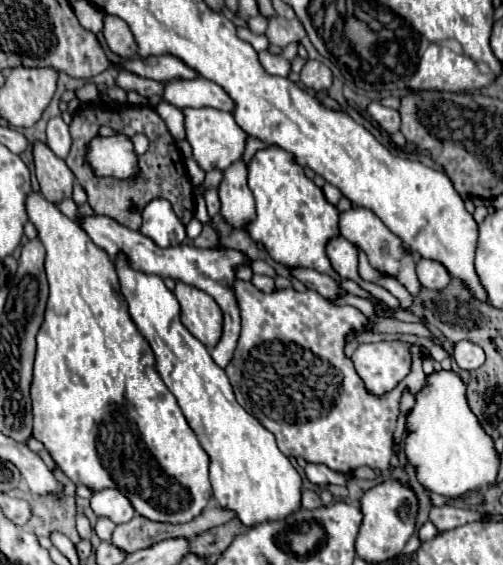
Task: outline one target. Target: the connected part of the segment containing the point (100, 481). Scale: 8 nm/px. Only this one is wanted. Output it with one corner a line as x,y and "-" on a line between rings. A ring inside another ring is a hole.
39,192
27,194
25,208
27,208
29,220
35,224
37,232
39,232
39,240
47,248
45,270
47,270
47,280
49,280
49,298
47,298
47,308
45,308
45,320
43,320
39,334
37,334
37,356
35,356
33,382
31,382
33,438
37,438
45,446
45,450
55,460
55,464
77,486
87,486
93,492
99,492
99,490
105,490
105,488
117,488
119,492
123,492
129,498
129,502
133,504
137,514
141,514
143,518
155,520
155,522
171,522
171,524
191,522
193,518
197,518
207,508
209,500
213,498
213,488
211,488
211,482
209,482
209,476
207,476
207,452
201,448
195,432
191,430
181,408
177,406
175,396
163,384
163,380
157,372
157,366
155,366
155,356
153,356
151,346
139,334
137,326
133,324
133,320
127,314
125,300
121,298
121,292
117,290
117,274
113,270
111,258
105,254
105,250
97,250
97,246
93,246
93,242
89,242
89,238
85,238
85,234
81,234
81,230
77,230
77,224
73,220
69,220
67,216
63,216
59,212
59,208
53,202
45,200
-
73,374
77,374
81,378
79,384
73,382

